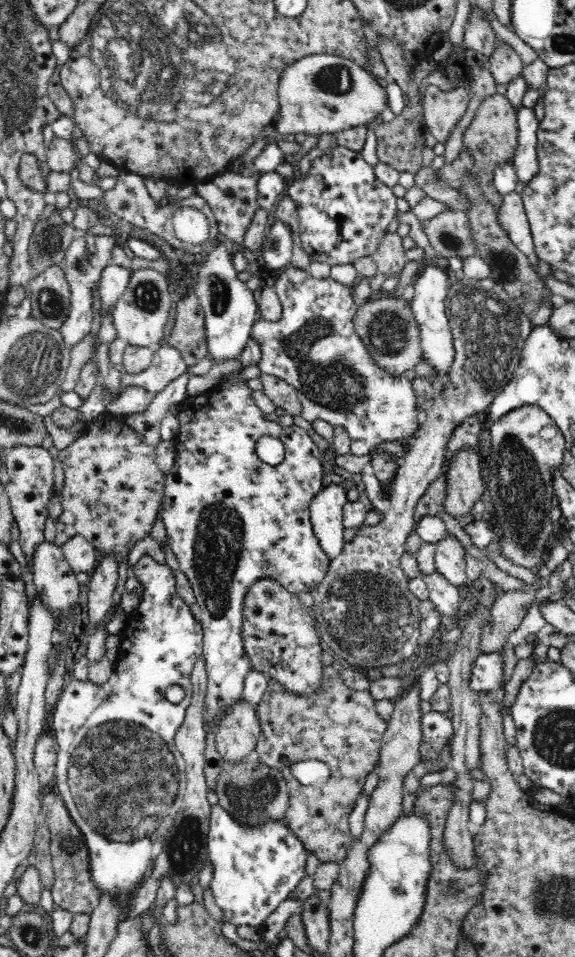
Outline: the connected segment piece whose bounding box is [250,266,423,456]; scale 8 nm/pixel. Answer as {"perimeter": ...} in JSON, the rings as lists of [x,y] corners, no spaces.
{"perimeter":[[[288,266],[286,272],[280,274],[276,280],[273,289],[282,304],[282,316],[274,323],[257,322],[250,336],[262,351],[262,356],[256,364],[260,372],[285,380],[296,388],[303,407],[301,416],[307,421],[322,419],[332,426],[344,426],[351,440],[350,453],[364,456],[386,441],[400,443],[407,453],[411,440],[416,437],[421,426],[422,403],[416,397],[410,379],[405,375],[390,377],[368,354],[353,324],[360,306],[355,304],[350,287],[339,284],[331,277],[318,280],[307,270]]]}

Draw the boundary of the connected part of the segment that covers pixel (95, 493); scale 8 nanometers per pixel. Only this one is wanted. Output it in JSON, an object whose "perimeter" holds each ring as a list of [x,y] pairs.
{"perimeter":[[[106,412],[104,415],[93,419],[88,423],[82,434],[69,444],[63,450],[59,451],[58,458],[62,461],[62,468],[64,470],[64,483],[62,489],[60,490],[62,494],[62,513],[55,518],[55,527],[56,527],[56,538],[55,543],[58,547],[62,547],[69,538],[76,536],[84,536],[101,554],[113,554],[115,559],[120,563],[124,558],[129,556],[129,552],[132,551],[132,548],[140,541],[143,540],[144,536],[151,532],[152,524],[160,512],[160,508],[163,508],[163,498],[164,498],[164,489],[165,489],[165,474],[162,473],[158,467],[156,467],[156,462],[154,458],[156,454],[154,453],[155,448],[152,445],[148,445],[142,441],[142,437],[138,437],[126,423],[122,420],[122,416],[113,416],[109,412]]]}

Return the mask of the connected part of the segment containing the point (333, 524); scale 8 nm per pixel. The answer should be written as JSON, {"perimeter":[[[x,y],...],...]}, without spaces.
{"perimeter":[[[336,483],[325,486],[310,503],[310,523],[323,552],[335,559],[345,546],[342,508],[346,502],[346,488]]]}

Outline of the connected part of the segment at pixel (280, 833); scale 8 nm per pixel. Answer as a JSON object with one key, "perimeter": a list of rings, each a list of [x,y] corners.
{"perimeter":[[[218,805],[211,806],[207,839],[209,862],[214,865],[214,878],[210,888],[223,916],[237,927],[255,926],[262,930],[264,920],[280,906],[280,902],[292,897],[291,893],[305,877],[307,856],[300,839],[282,821],[252,827],[241,826]]]}

